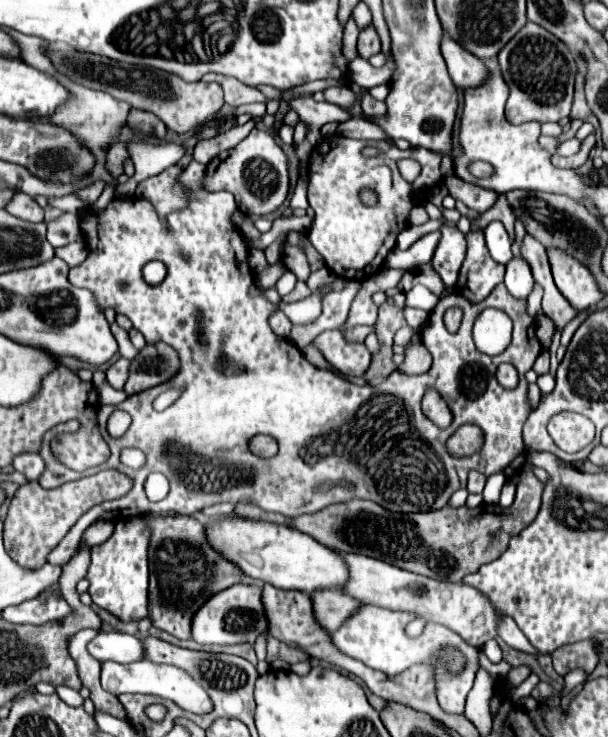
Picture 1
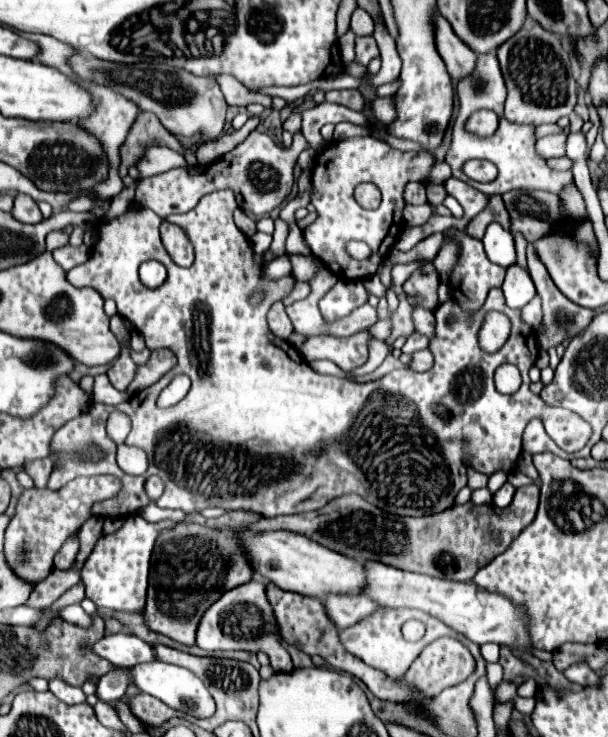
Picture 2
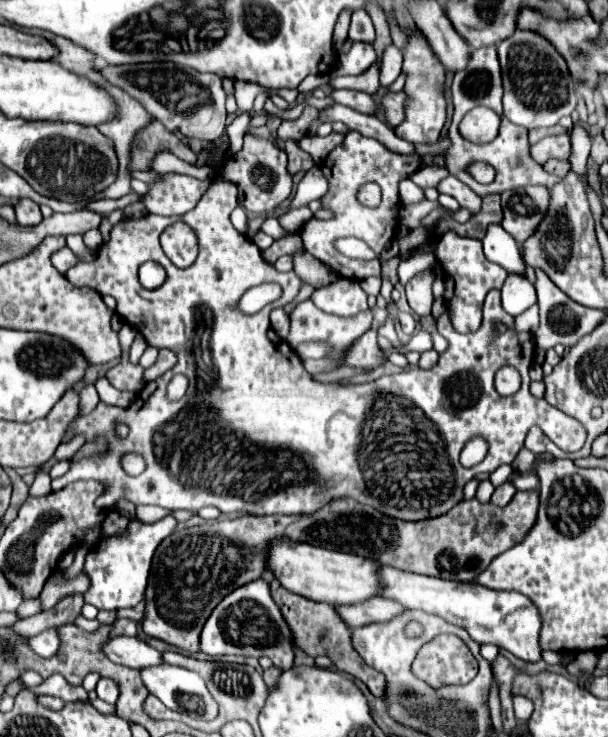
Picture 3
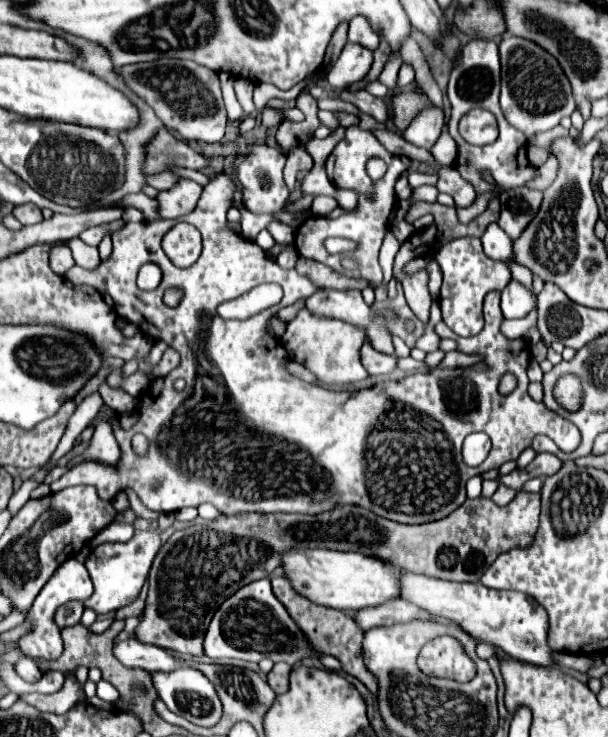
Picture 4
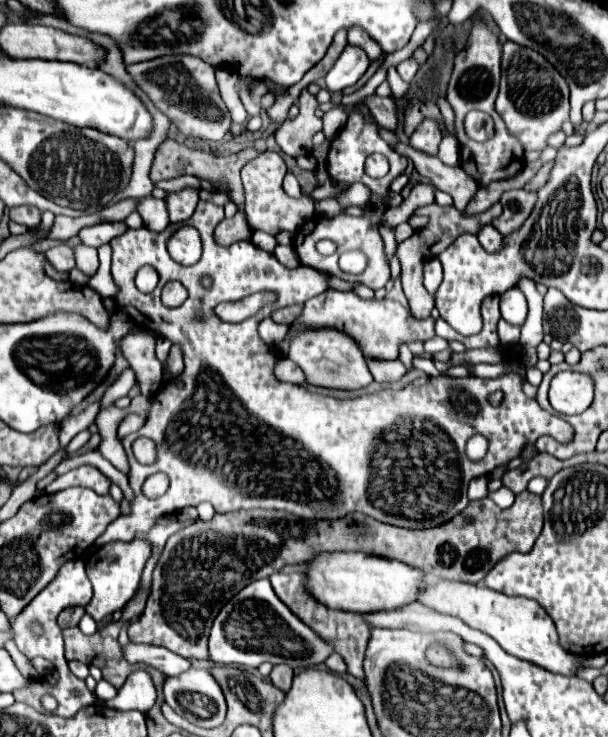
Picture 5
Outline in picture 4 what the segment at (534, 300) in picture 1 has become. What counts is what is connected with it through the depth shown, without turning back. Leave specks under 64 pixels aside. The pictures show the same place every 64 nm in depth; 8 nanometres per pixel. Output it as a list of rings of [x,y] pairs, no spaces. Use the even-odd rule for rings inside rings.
[[[532,310],[528,316],[524,316],[520,320],[504,320],[502,322],[502,332],[508,338],[522,338],[534,324],[536,324],[536,312]]]

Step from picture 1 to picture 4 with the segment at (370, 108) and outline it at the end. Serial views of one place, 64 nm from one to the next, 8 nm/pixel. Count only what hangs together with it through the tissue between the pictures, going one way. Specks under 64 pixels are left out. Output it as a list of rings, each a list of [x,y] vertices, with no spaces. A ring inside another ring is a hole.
[[[412,92],[394,94],[392,96],[392,120],[394,120],[396,128],[398,130],[406,128],[412,122],[412,116],[428,104],[430,104],[430,100],[420,94],[412,94]]]

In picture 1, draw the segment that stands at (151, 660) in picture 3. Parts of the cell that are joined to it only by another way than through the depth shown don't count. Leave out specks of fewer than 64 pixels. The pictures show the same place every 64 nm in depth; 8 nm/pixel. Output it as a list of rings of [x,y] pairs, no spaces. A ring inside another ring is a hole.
[[[98,632],[98,636],[88,642],[88,652],[100,662],[112,660],[120,664],[130,664],[144,658],[142,642],[122,632]]]

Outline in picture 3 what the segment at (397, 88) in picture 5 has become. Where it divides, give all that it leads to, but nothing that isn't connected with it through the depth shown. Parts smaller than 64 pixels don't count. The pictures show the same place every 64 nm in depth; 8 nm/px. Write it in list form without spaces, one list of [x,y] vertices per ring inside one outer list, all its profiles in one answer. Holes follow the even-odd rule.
[[[390,44],[382,52],[382,68],[380,68],[380,84],[386,88],[390,86],[402,70],[402,52]]]

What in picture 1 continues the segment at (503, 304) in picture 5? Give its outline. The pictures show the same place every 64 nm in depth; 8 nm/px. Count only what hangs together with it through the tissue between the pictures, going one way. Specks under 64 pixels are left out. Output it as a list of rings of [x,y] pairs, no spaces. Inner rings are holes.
[[[512,258],[506,264],[504,284],[516,298],[526,298],[532,292],[534,278],[532,278],[532,270],[524,258]]]

